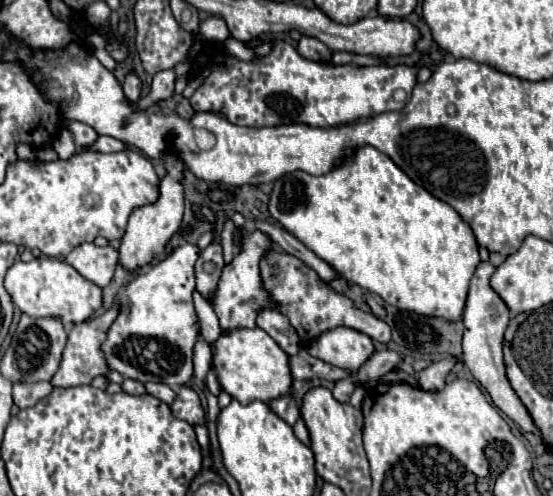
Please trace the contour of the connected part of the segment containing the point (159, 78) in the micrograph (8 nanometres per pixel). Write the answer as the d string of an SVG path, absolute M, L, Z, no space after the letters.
M173 70L157 72L153 76L149 94L136 103L137 110L147 110L149 106L153 106L157 102L161 102L161 100L171 98L173 96L173 84L175 84L175 72Z

